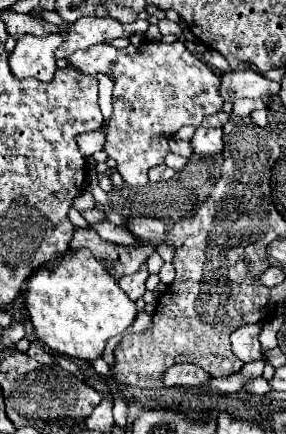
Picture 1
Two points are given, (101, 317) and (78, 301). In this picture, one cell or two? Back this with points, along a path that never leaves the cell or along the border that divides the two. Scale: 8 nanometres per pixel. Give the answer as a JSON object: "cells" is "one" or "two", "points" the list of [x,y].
{"cells":"one","points":[[84,318]]}

